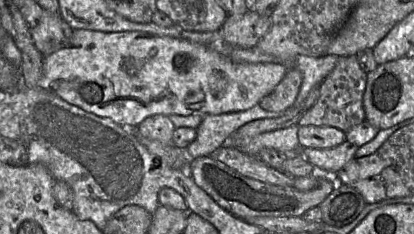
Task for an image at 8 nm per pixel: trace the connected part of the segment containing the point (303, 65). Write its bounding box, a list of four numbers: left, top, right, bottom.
[289,54,339,104]

